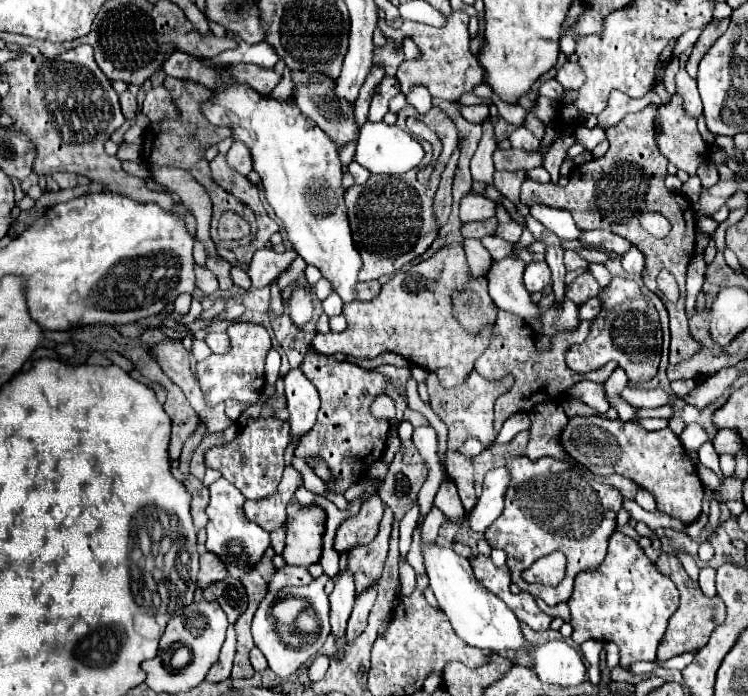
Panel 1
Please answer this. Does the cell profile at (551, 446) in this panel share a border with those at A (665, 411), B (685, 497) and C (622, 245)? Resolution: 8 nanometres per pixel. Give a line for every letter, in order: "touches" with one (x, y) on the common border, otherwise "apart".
A: apart
B: touches (564, 448)
C: apart

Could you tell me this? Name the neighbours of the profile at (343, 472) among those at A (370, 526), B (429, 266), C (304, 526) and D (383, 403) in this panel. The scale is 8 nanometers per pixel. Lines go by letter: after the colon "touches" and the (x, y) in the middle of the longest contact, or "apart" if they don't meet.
A: apart
B: touches (325, 354)
C: apart
D: touches (371, 411)

